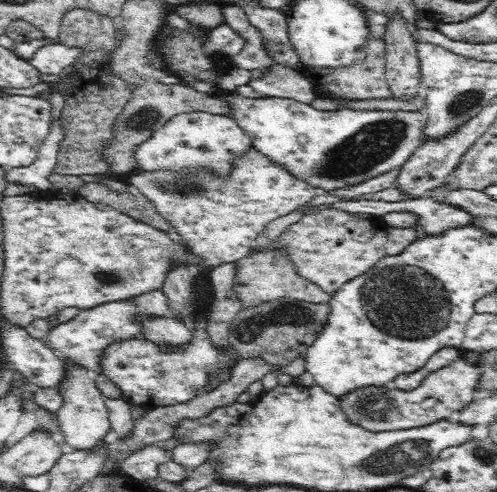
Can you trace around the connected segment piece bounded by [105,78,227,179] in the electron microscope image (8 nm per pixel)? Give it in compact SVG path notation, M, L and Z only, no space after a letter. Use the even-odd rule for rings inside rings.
M148 78L136 84L132 91L132 98L125 104L121 115L115 122L115 133L113 141L105 150L105 159L110 163L111 173L124 176L131 174L138 169L134 150L138 144L148 140L153 132L156 132L162 125L182 113L205 112L215 115L227 115L226 105L220 97L212 93L196 91L192 87L179 84L165 84Z

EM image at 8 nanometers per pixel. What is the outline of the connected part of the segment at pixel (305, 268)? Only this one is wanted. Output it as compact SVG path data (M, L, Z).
M322 210L312 216L302 216L302 219L289 226L277 247L284 247L287 250L300 276L311 280L324 292L333 295L342 284L369 271L379 260L388 256L385 251L387 244L385 228L386 224L380 217L348 214L340 210Z

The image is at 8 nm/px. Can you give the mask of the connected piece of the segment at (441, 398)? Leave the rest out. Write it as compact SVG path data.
M459 358L457 361L452 362L450 366L441 368L424 377L424 380L416 388L389 390L385 386L360 386L354 388L354 390L348 390L342 396L338 396L338 406L350 423L370 432L402 431L423 427L445 420L452 412L462 409L469 402L472 402L474 400L474 386L476 386L479 376L479 364L470 364L464 358Z

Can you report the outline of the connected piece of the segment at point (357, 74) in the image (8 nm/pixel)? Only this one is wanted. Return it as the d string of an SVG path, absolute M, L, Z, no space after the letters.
M367 22L368 36L364 40L364 44L360 46L362 51L362 60L348 64L347 66L338 66L336 68L322 68L321 66L304 66L301 63L296 66L296 69L301 75L306 76L312 84L314 93L317 96L336 99L348 100L370 100L370 99L385 99L392 97L389 84L384 77L384 58L383 49L384 41L384 25L373 24Z

